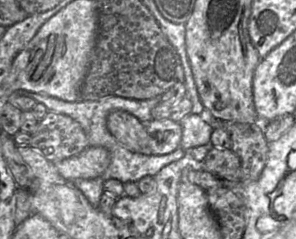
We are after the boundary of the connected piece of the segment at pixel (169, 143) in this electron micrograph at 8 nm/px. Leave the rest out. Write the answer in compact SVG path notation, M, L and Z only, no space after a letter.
M170 118L151 120L145 124L150 139L150 155L164 155L180 148L182 127Z

